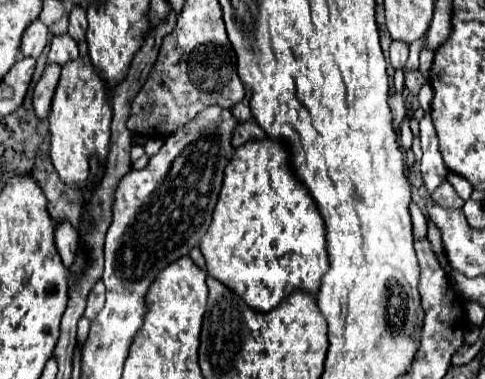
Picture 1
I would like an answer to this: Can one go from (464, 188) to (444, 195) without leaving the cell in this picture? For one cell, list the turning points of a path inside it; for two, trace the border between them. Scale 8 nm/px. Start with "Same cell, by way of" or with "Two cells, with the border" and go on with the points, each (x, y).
Two cells, with the border (447, 179), (453, 185), (453, 188), (457, 191), (457, 194), (459, 194), (459, 196), (465, 201)

